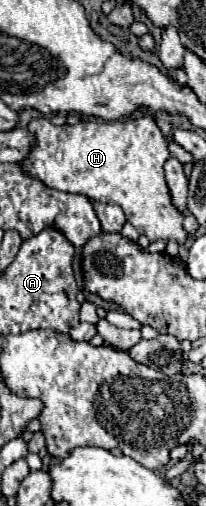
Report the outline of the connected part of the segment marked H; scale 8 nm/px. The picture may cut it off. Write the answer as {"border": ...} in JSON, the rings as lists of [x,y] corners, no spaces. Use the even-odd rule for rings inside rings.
{"border":[[[140,115],[138,119],[128,119],[128,121],[80,121],[76,125],[60,125],[60,127],[40,117],[40,119],[32,119],[26,129],[32,129],[32,133],[36,133],[36,149],[32,149],[32,153],[24,161],[20,161],[24,173],[40,179],[44,185],[52,189],[64,193],[80,193],[90,201],[120,205],[126,213],[126,219],[136,229],[142,229],[150,241],[174,239],[180,245],[186,241],[188,233],[182,229],[184,215],[172,205],[164,181],[162,167],[164,161],[170,157],[168,143],[150,115]]]}

